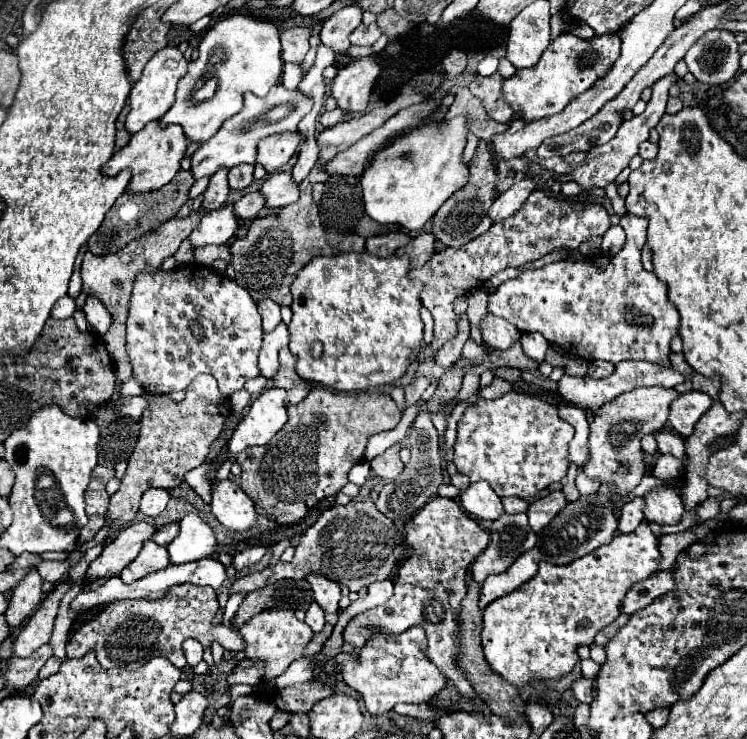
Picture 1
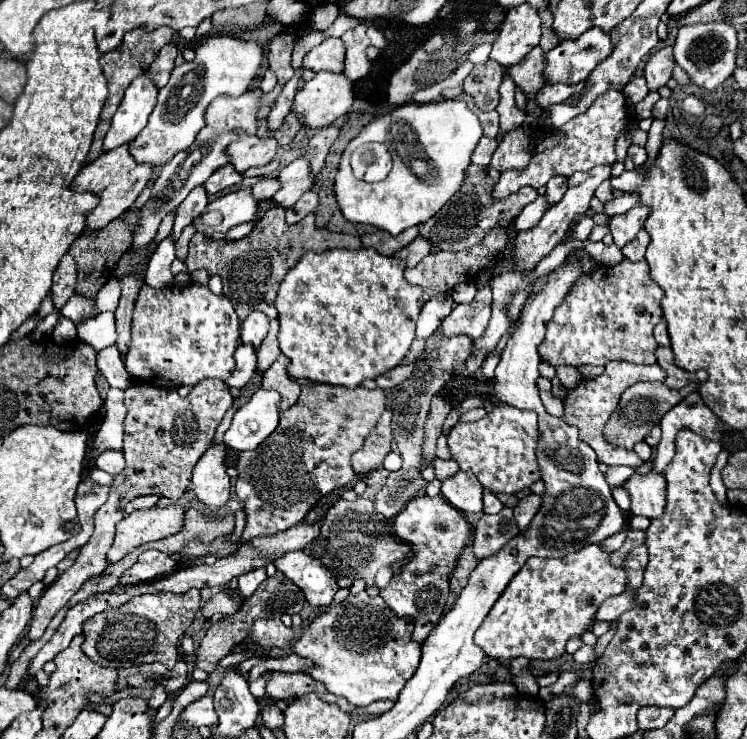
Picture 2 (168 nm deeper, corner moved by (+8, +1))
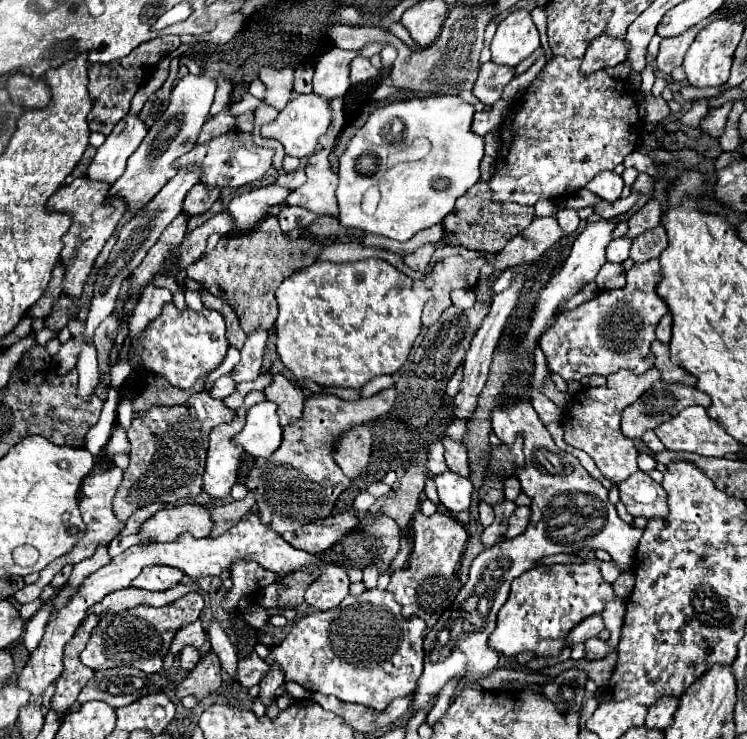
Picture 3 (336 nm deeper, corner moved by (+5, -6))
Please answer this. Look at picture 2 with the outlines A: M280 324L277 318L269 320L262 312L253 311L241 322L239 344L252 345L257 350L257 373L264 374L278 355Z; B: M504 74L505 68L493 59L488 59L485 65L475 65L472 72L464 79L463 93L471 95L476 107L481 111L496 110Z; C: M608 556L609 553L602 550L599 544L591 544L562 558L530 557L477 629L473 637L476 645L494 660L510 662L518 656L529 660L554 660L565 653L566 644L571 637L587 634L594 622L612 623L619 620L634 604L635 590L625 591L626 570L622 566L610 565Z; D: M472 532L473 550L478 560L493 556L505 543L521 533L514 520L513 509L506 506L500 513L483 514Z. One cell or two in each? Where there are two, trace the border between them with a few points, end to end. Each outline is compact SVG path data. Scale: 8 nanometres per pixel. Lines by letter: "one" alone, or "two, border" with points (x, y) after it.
A: two, border (270, 320), (266, 336), (261, 342), (259, 350)
B: one
C: two, border (624, 591), (606, 598), (597, 607), (593, 615), (595, 621)
D: one

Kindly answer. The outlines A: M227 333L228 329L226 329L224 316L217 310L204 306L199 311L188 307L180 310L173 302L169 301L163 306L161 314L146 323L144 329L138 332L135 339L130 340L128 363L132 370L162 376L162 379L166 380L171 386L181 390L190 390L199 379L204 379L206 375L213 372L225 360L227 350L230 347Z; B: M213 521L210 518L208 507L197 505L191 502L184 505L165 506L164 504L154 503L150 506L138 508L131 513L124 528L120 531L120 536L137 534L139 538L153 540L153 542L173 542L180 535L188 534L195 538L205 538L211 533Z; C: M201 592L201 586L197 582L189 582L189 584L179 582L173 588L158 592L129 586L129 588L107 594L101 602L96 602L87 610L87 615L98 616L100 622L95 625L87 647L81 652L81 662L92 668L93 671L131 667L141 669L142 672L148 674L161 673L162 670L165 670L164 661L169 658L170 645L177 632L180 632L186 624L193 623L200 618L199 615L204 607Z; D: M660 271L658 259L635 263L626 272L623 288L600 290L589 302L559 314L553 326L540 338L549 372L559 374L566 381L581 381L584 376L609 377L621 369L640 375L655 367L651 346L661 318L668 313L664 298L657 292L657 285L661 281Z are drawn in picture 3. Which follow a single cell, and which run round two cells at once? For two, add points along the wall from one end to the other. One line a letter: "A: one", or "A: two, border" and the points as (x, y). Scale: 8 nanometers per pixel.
A: one
B: two, border (165, 506), (148, 517), (139, 526), (137, 533)
C: two, border (200, 593), (188, 591), (164, 605), (142, 603), (110, 612), (100, 619)
D: one

